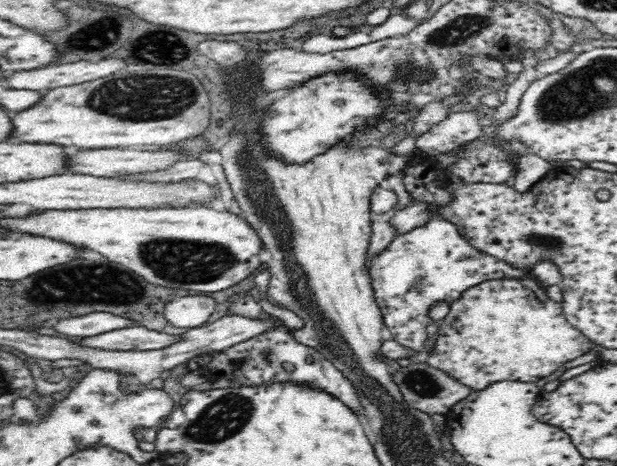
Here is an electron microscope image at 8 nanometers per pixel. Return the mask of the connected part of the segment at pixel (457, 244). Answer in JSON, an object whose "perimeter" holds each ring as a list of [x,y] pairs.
{"perimeter":[[[434,216],[422,227],[397,235],[386,249],[382,249],[380,253],[376,253],[376,256],[368,260],[368,265],[374,294],[384,317],[388,335],[391,336],[394,344],[406,346],[415,351],[424,351],[424,355],[432,350],[434,339],[440,329],[439,325],[431,321],[431,317],[428,316],[428,309],[430,305],[434,305],[434,301],[447,301],[451,304],[460,299],[466,289],[482,284],[483,281],[504,277],[529,278],[531,275],[531,272],[511,267],[504,261],[499,261],[470,247],[470,244],[460,236],[458,228],[440,216]]]}

